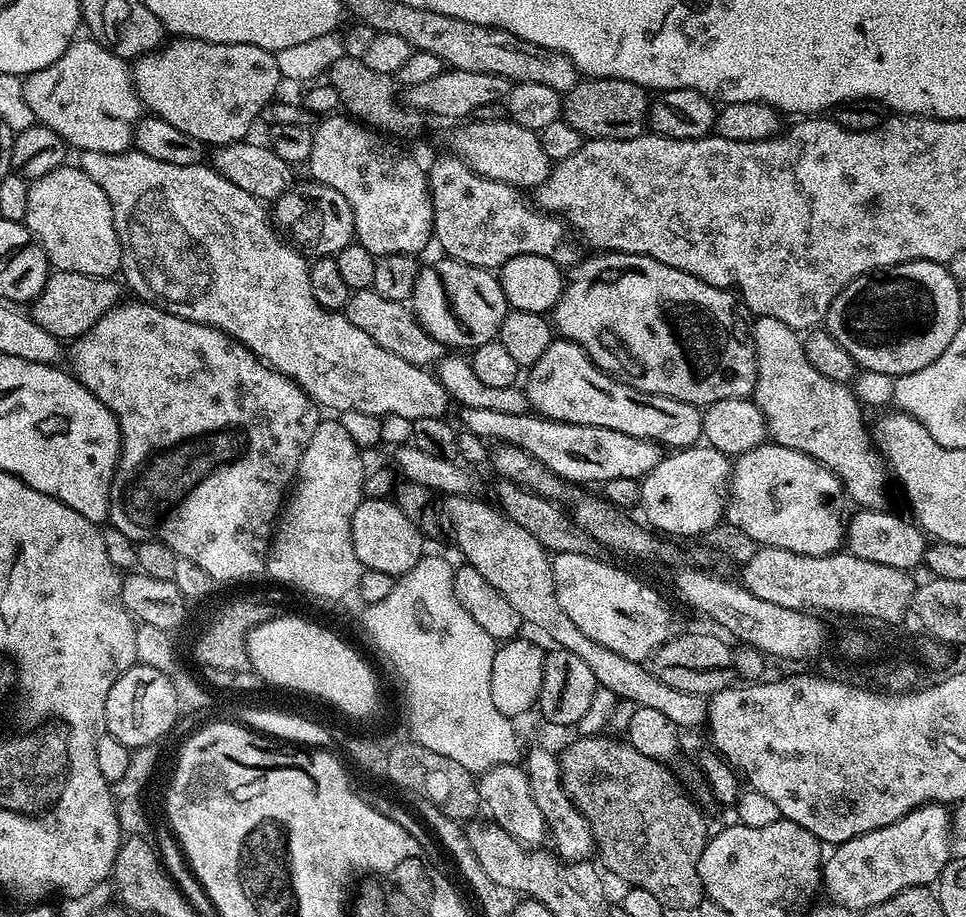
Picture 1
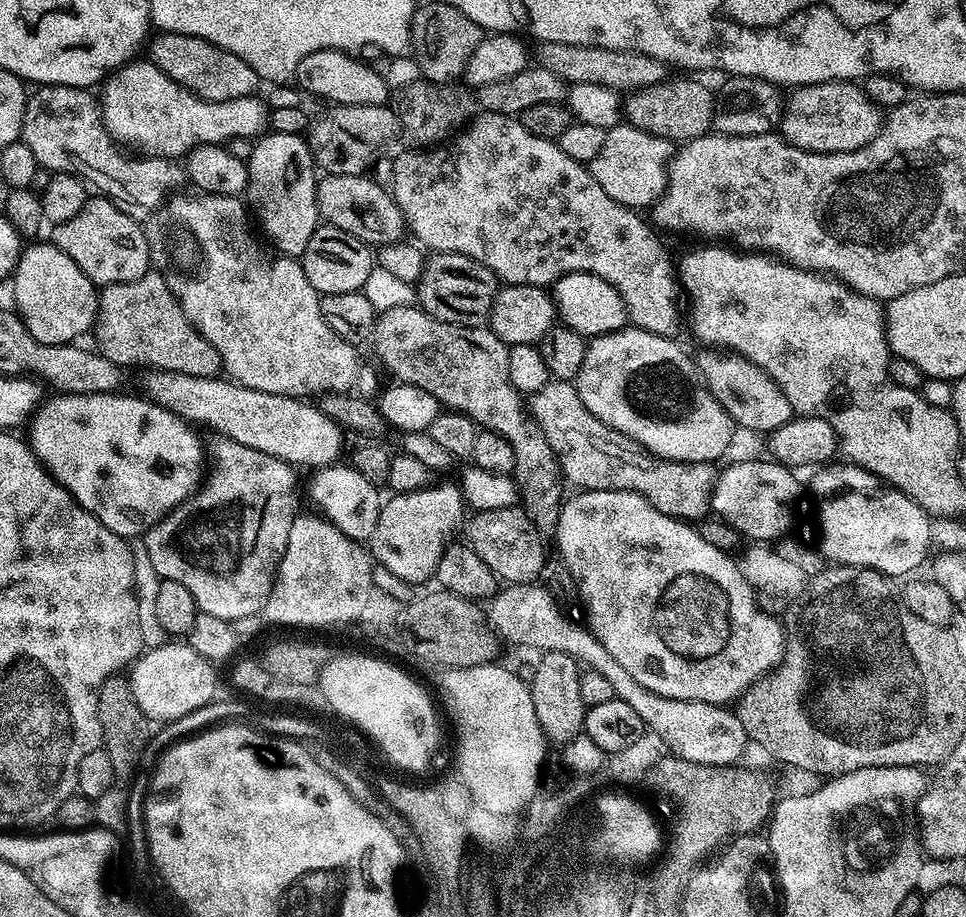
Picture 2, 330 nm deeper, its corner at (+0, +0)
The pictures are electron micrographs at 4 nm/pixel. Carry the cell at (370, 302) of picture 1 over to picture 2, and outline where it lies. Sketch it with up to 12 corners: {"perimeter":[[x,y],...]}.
{"perimeter":[[377,315],[401,384],[514,450],[522,515],[556,534],[560,463],[491,327]]}

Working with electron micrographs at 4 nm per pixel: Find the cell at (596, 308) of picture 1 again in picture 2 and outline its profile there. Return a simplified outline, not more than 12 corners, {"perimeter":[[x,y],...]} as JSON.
{"perimeter":[[710,350],[700,374],[733,425],[770,434],[794,419],[770,374]]}

